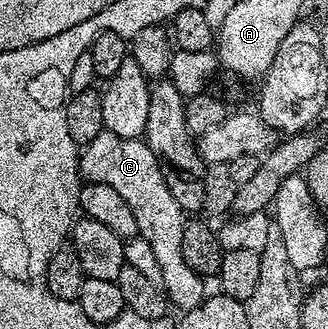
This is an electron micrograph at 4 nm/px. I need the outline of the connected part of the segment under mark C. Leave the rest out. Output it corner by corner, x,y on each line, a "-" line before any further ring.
107,130
99,132
89,144
83,145
78,156
78,167
81,177
85,181
102,182
106,186
114,186
114,190
118,190
118,194
122,194
122,198
126,198
126,206
130,206
130,210
134,210
136,231
140,238
145,239
150,244
151,253
154,254
158,266
161,268
160,284
167,292
169,301
175,307
177,304
180,310
197,308
206,299
205,281
200,273
190,266
186,266
186,258
182,258
182,230
184,229
186,213
178,206
178,202
174,202
174,197
170,194
169,187
166,186
166,178
160,169
161,163
160,157
154,155
152,147
143,139
124,138

